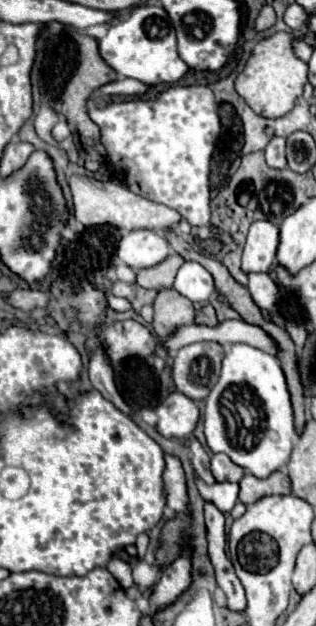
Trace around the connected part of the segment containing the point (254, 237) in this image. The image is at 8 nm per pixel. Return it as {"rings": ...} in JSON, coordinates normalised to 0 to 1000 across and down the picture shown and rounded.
{"rings":[[[839,351],[801,355],[801,361],[788,364],[788,374],[782,374],[763,428],[782,438],[845,435],[877,409],[877,380],[883,380],[877,358],[839,355]]]}

